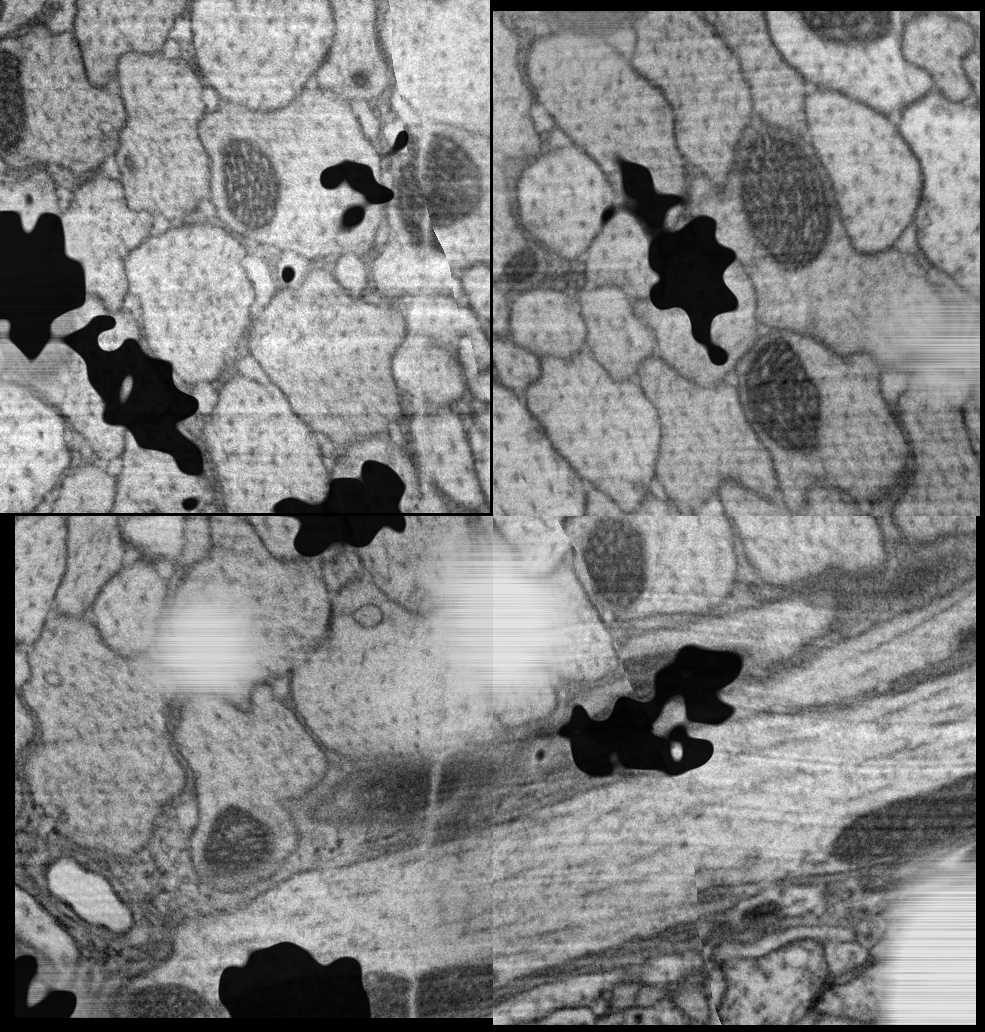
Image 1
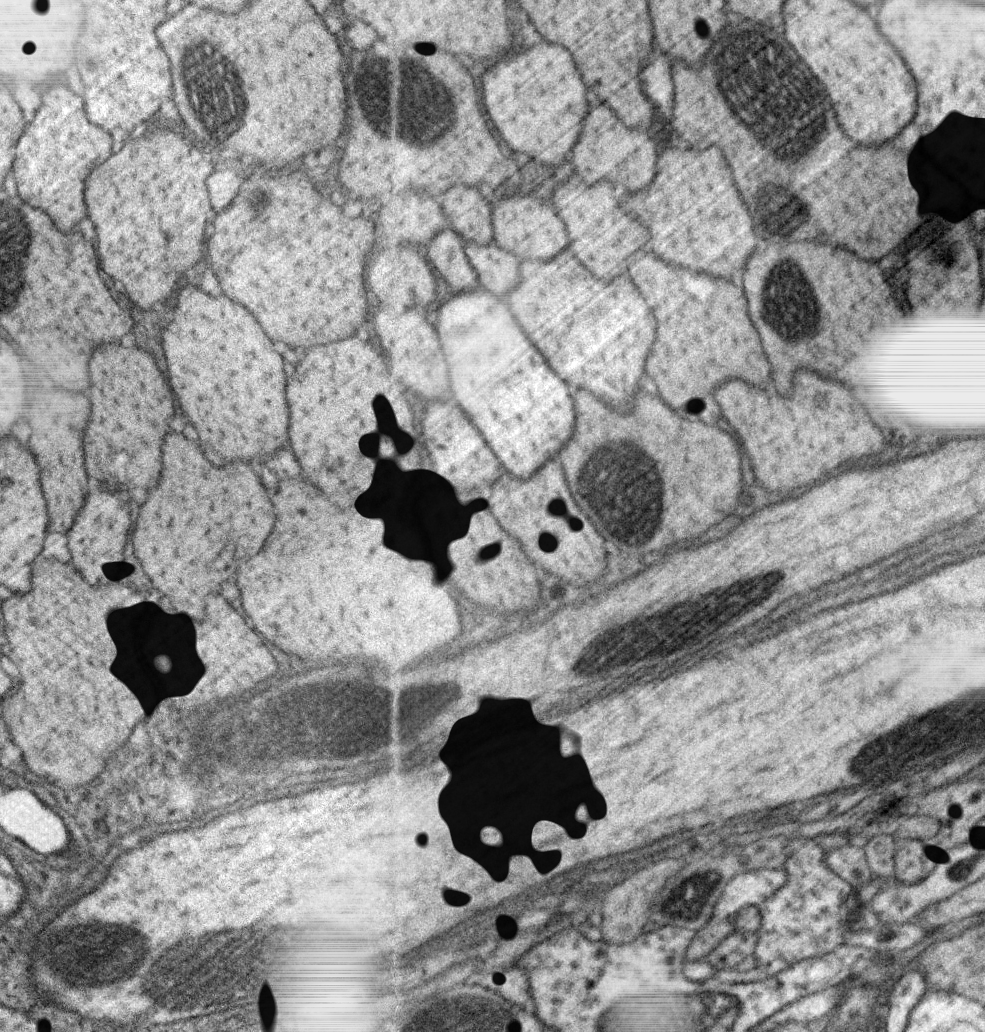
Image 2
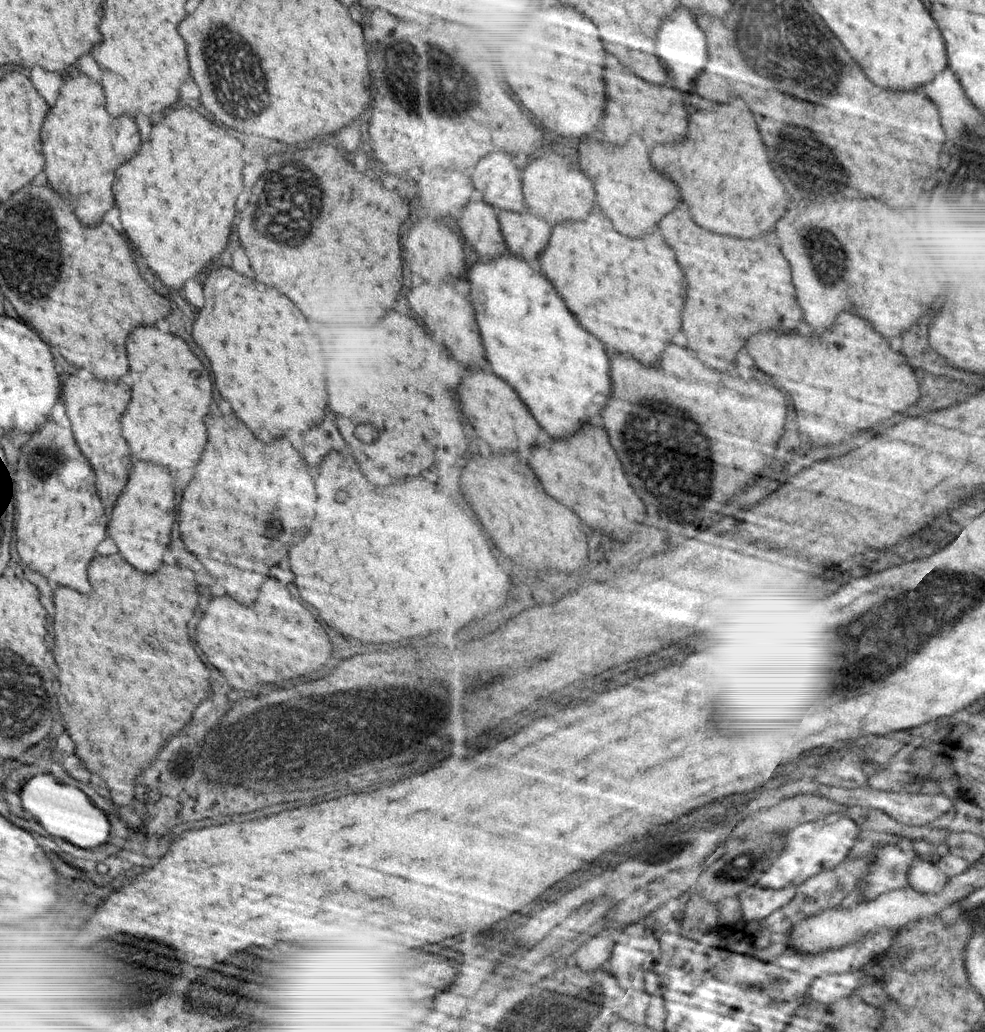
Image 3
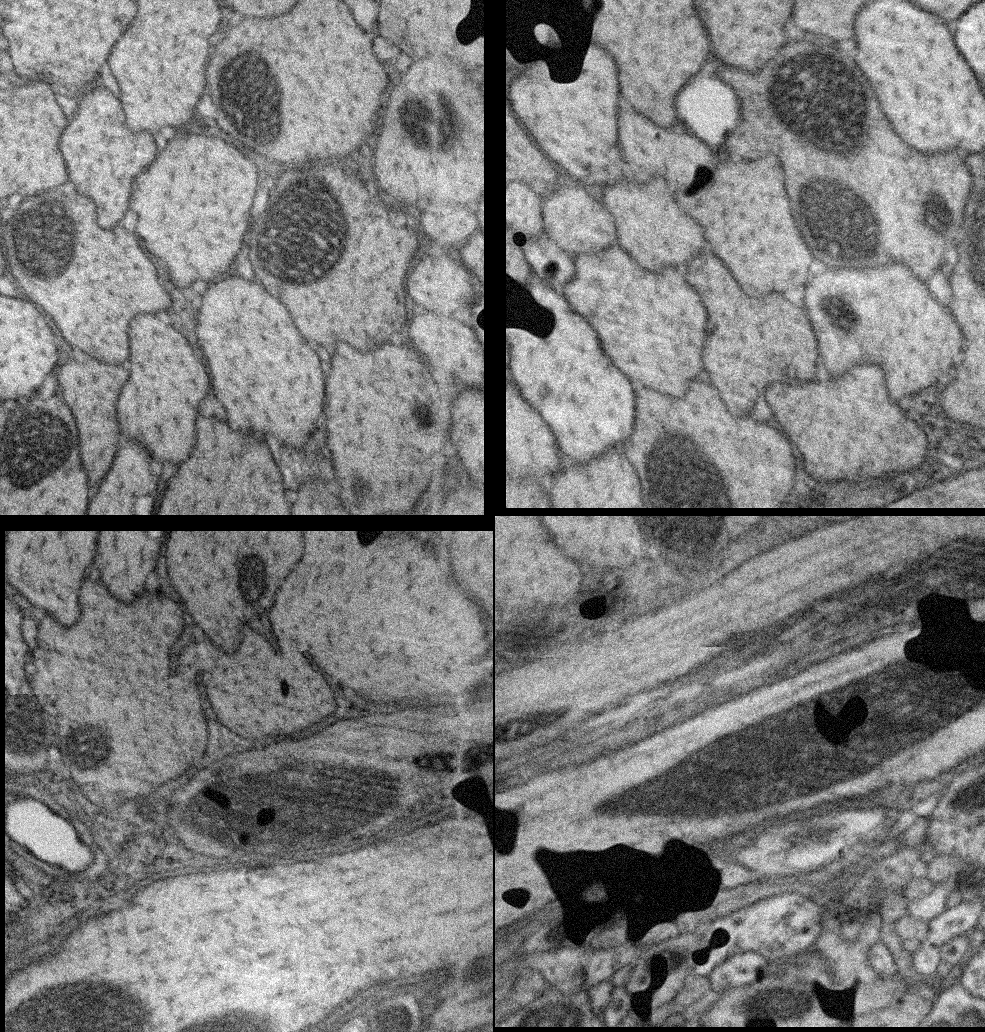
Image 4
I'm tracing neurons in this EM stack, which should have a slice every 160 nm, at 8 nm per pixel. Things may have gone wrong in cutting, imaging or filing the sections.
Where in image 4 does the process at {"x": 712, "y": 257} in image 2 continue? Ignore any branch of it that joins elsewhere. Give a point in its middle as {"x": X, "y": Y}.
{"x": 749, "y": 222}

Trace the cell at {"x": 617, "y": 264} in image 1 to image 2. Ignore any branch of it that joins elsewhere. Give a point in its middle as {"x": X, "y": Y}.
{"x": 607, "y": 149}

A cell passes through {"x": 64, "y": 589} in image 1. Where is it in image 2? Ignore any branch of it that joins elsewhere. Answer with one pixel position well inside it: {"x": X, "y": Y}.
{"x": 56, "y": 420}

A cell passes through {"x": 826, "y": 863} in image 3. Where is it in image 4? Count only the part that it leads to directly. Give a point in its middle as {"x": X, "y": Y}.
{"x": 781, "y": 927}

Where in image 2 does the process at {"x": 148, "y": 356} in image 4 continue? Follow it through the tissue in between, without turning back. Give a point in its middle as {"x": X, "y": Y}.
{"x": 130, "y": 404}

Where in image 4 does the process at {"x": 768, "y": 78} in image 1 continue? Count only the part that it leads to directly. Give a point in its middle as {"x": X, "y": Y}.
{"x": 828, "y": 2}

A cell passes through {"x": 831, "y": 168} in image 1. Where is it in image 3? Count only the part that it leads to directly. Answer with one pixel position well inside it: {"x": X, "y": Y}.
{"x": 867, "y": 2}

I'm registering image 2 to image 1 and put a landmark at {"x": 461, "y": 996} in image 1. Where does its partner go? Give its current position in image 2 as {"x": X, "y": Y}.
{"x": 442, "y": 930}

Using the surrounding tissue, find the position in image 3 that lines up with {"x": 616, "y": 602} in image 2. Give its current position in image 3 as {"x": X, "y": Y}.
{"x": 671, "y": 584}

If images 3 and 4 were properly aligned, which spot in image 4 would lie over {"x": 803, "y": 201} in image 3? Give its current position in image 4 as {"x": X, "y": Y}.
{"x": 833, "y": 283}

